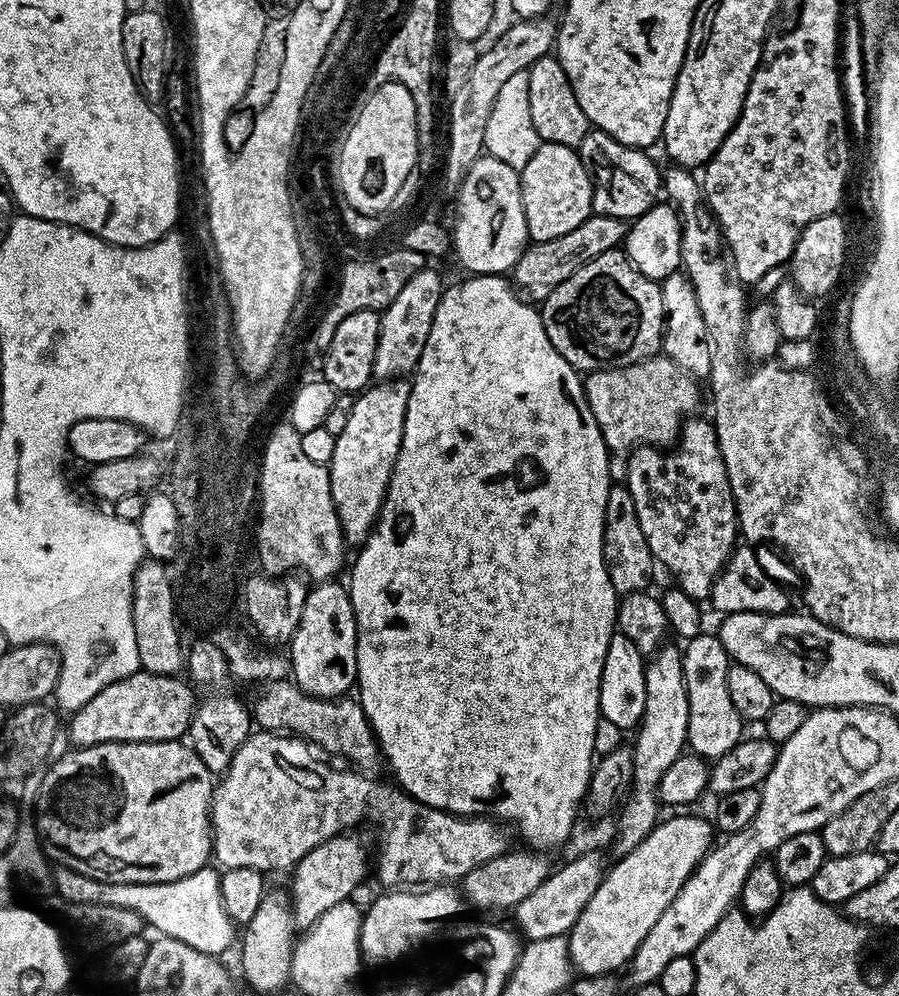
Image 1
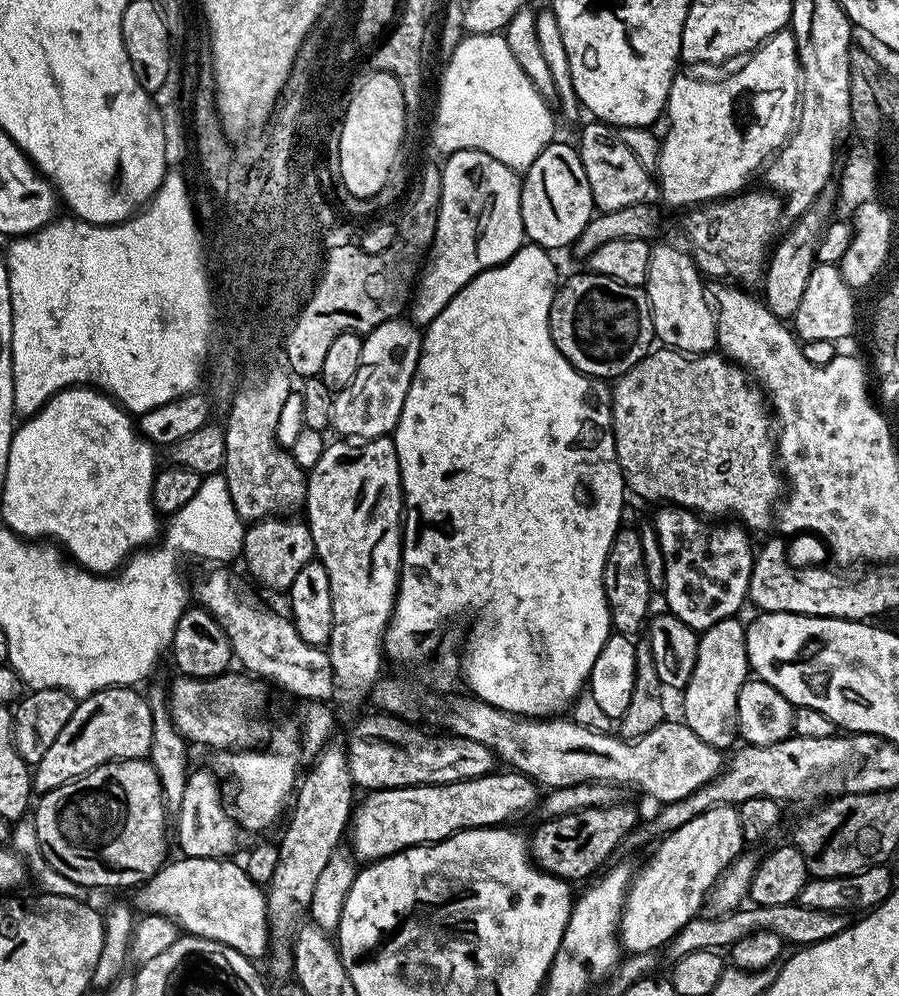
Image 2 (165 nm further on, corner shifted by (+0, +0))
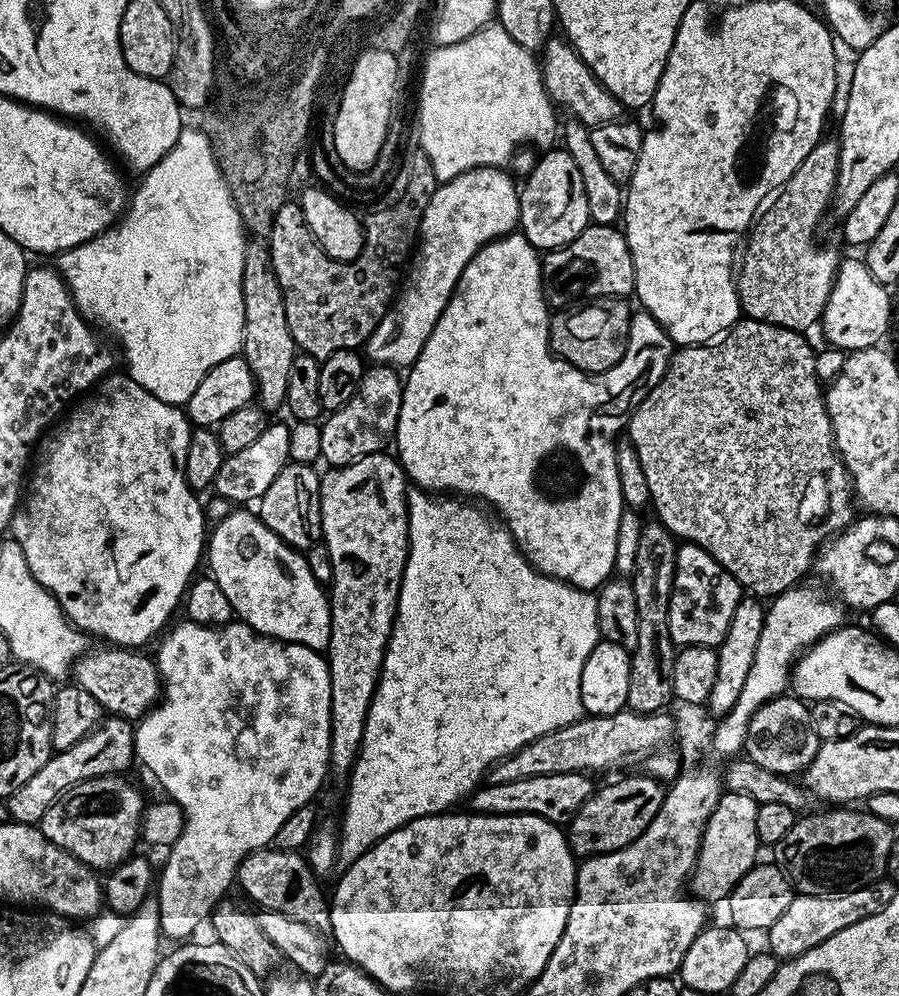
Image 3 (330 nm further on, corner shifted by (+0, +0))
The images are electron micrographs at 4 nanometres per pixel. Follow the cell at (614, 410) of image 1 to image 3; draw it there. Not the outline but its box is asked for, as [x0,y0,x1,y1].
[626,318,854,598]

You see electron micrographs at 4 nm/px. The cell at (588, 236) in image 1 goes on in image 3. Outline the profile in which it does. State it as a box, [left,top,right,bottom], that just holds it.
[736,138,842,334]

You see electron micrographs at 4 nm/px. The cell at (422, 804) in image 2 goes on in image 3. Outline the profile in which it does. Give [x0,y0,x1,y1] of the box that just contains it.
[470,772,594,825]

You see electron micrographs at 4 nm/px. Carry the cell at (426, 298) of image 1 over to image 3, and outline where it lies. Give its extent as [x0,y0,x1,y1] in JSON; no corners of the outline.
[320,364,404,468]

